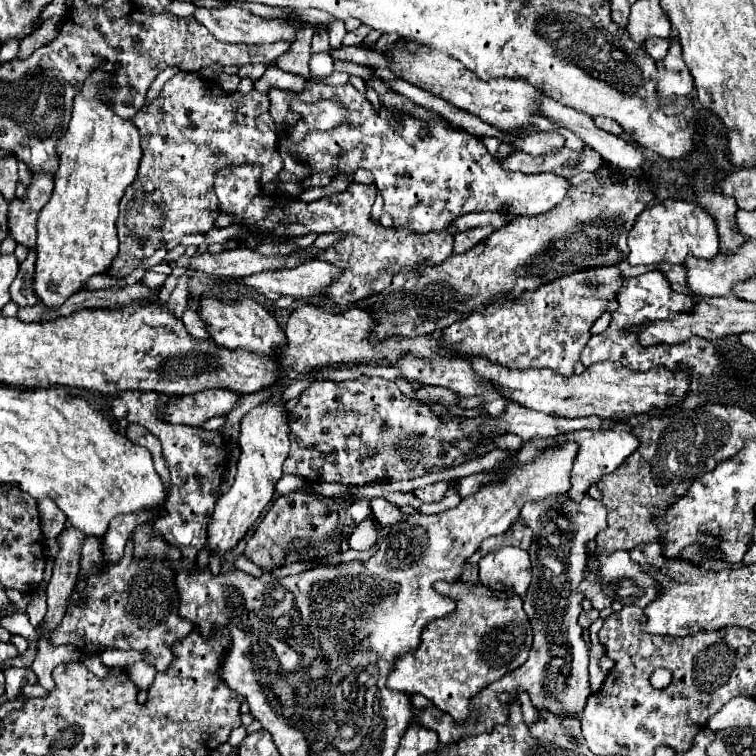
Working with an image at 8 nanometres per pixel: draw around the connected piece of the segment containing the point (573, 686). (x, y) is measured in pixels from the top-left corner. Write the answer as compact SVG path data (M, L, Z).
M558 495L546 497L544 501L526 503L520 519L534 533L532 547L528 549L532 561L532 581L524 595L524 611L532 623L534 645L522 667L506 673L502 679L490 683L490 687L474 695L470 701L474 717L466 723L466 731L470 735L488 733L492 731L492 725L508 719L508 707L496 699L498 693L516 695L518 689L524 689L536 709L546 707L552 711L574 711L578 717L582 717L582 707L590 695L588 647L582 639L582 627L578 625L584 595L578 593L578 585L588 567L588 543L594 541L594 537L606 527L606 509L590 495L586 495L580 503L572 501L568 495Z

